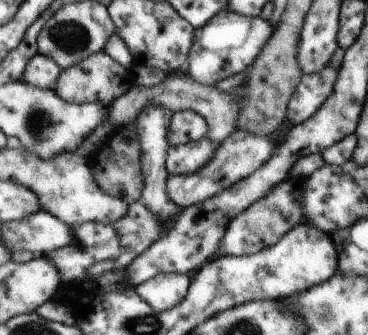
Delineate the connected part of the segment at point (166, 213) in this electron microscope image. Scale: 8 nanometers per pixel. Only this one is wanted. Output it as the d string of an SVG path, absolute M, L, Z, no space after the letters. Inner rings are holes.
M151 106L145 110L134 122L139 129L139 143L143 156L141 162L143 173L145 174L145 188L143 189L142 202L145 206L162 222L174 223L177 217L182 213L182 208L172 199L167 188L170 173L167 169L167 156L171 143L169 142L170 124L173 120L173 113L166 107Z

